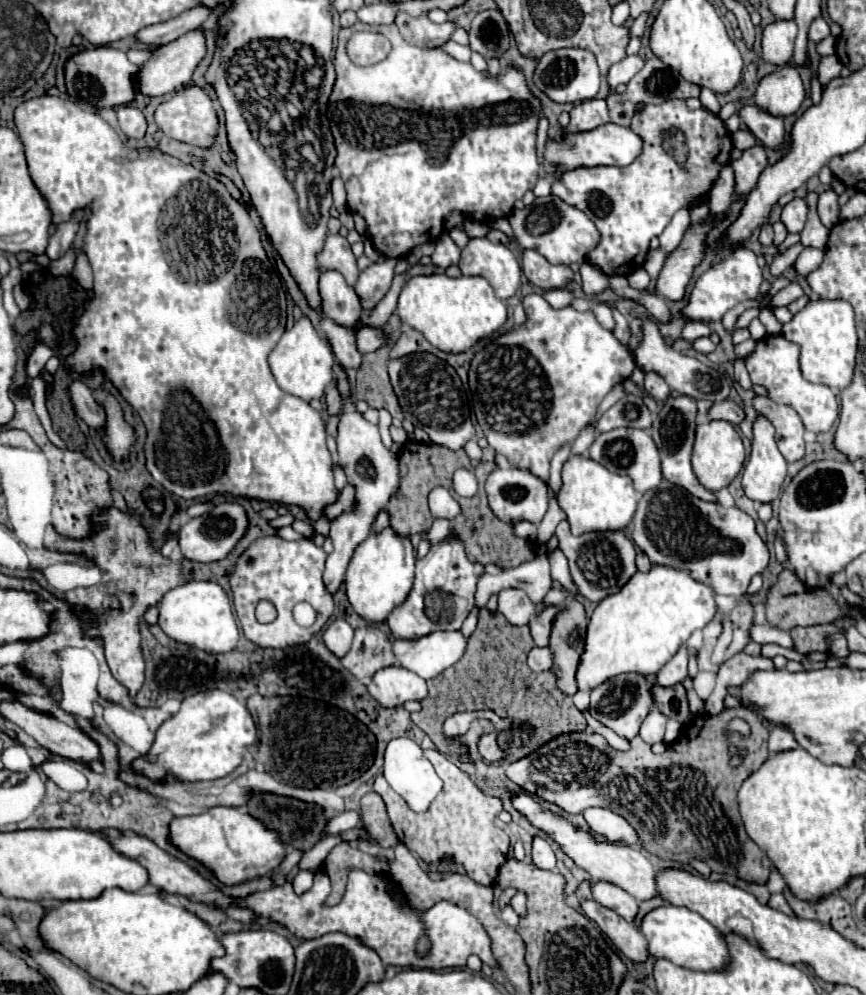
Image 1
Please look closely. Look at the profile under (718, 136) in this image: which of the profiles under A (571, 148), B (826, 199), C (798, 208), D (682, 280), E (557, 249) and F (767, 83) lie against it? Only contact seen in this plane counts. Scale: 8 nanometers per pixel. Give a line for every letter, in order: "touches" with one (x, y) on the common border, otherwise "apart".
A: touches (613, 165)
B: apart
C: apart
D: touches (697, 201)
E: touches (587, 216)
F: apart

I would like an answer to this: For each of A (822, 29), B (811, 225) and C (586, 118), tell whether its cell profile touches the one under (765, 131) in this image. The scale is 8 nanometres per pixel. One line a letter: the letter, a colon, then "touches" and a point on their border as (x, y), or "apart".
A: apart
B: apart
C: apart

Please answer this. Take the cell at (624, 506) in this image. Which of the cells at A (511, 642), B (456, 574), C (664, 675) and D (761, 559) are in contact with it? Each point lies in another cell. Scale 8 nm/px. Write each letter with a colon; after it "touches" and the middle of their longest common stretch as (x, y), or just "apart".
A: apart
B: apart
C: apart
D: touches (635, 512)

